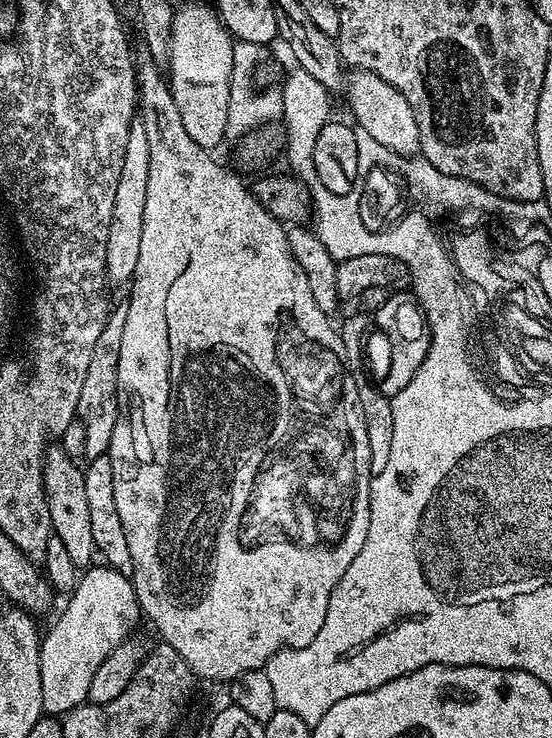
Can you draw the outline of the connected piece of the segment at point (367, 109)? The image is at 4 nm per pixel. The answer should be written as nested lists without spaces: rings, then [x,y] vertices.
[[[356,70],[347,77],[347,94],[348,104],[352,107],[351,119],[358,125],[359,131],[370,134],[370,138],[399,156],[412,158],[420,152],[420,131],[414,110],[410,110],[410,102],[406,102],[404,95],[390,86],[390,82],[378,78],[378,74],[373,72]]]

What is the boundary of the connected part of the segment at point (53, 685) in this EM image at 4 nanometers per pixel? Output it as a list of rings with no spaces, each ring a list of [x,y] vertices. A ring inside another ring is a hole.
[[[105,564],[89,567],[77,581],[58,620],[43,635],[40,645],[40,681],[44,712],[50,716],[62,716],[85,703],[89,697],[93,676],[103,660],[127,639],[130,622],[140,616],[136,592],[131,579],[116,568]]]

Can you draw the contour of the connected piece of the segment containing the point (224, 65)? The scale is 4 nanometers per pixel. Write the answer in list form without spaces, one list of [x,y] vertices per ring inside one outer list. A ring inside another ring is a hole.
[[[184,4],[173,11],[166,79],[172,89],[174,106],[178,106],[178,114],[182,114],[182,126],[186,126],[186,134],[190,134],[198,146],[209,150],[216,150],[227,137],[233,47],[234,37],[216,15],[215,7]]]

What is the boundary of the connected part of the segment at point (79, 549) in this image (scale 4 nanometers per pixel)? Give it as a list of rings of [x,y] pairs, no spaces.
[[[63,446],[49,447],[44,453],[44,501],[50,506],[53,533],[62,538],[62,546],[66,546],[66,554],[70,554],[77,569],[84,570],[93,563],[97,551],[94,546],[94,533],[90,531],[84,468],[76,464],[79,463],[70,454],[66,454]]]

